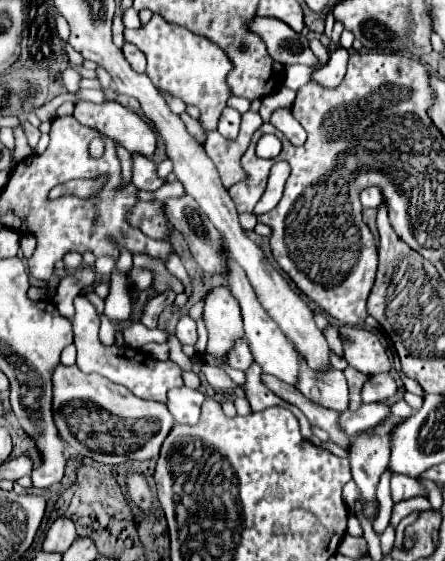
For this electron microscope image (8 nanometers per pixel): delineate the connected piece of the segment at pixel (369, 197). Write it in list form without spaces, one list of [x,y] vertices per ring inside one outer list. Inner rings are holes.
[[[371,186],[371,188],[365,188],[361,192],[361,204],[365,208],[377,208],[381,204],[381,190],[377,190],[377,186]]]

